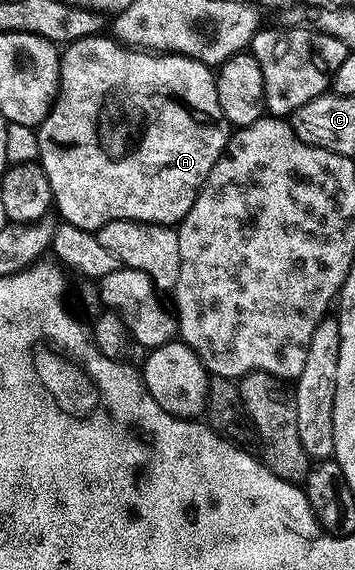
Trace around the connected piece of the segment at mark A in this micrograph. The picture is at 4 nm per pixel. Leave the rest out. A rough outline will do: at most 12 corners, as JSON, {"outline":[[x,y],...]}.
{"outline":[[100,33],[37,162],[62,222],[178,225],[232,128],[216,72]]}

